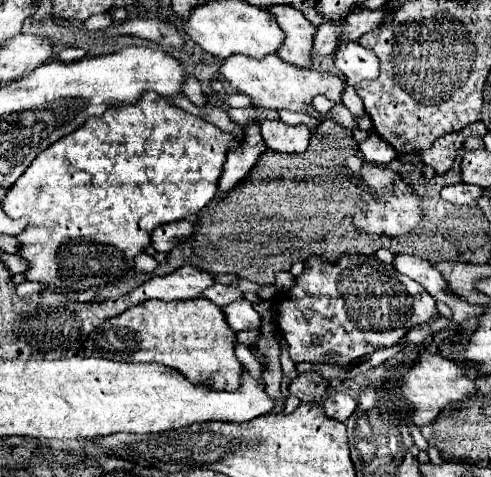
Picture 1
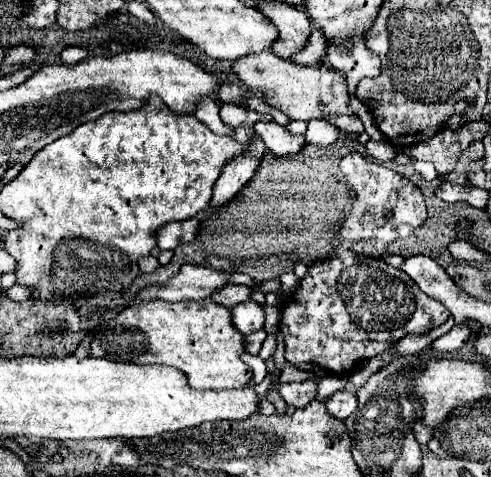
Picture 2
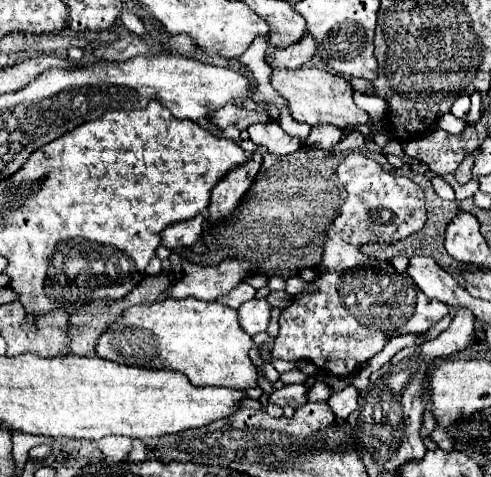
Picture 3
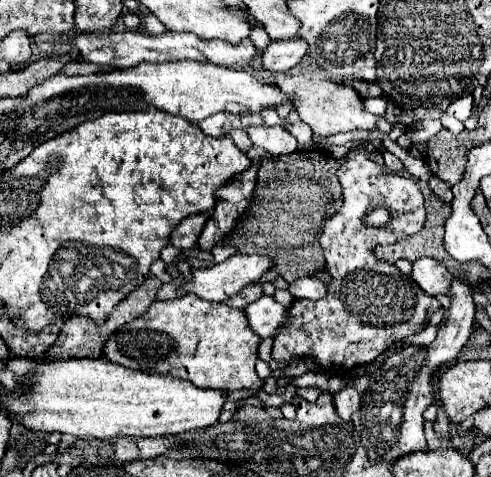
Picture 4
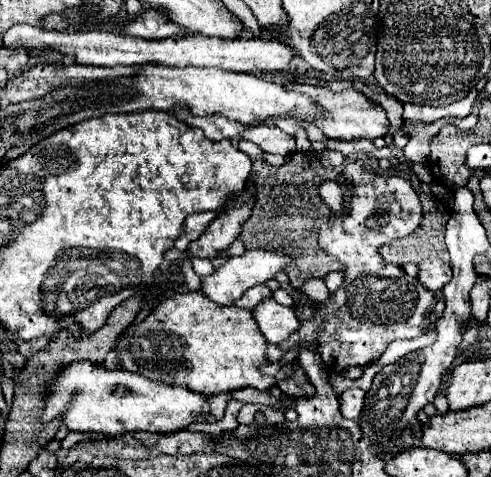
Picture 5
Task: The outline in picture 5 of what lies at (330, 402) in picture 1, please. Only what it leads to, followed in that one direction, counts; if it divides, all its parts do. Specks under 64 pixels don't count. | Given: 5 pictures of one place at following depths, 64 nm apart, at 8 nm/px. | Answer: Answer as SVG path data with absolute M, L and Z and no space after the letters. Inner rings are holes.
M350 388L350 390L344 390L342 394L338 394L338 400L340 400L340 412L344 418L352 418L356 420L362 412L362 406L364 406L364 390L358 390L358 388Z

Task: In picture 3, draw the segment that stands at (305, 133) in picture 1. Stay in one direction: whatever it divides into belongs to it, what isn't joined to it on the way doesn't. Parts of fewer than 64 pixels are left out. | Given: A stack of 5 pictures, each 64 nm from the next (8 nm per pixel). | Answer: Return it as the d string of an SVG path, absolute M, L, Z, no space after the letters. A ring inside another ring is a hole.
M268 122L268 124L252 124L248 128L250 132L250 138L256 146L260 148L266 148L270 154L276 154L276 156L284 156L284 154L292 154L296 152L302 142L300 138L292 138L288 136L280 124L276 122Z

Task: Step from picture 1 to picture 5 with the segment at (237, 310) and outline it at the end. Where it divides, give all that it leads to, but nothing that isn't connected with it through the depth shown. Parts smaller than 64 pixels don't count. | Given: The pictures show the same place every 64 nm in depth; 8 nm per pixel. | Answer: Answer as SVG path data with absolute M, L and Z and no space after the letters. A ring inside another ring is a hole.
M274 298L262 300L252 310L252 316L254 316L260 332L264 334L264 338L272 344L280 344L292 332L296 332L298 326L300 326L300 320L296 318L294 310L280 306Z

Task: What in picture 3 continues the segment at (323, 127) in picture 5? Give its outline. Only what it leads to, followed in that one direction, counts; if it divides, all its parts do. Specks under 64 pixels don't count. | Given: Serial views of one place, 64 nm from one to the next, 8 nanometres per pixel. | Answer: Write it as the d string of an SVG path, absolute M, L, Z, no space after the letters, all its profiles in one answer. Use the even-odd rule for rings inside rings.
M272 68L270 84L288 102L290 116L298 122L306 122L310 126L326 122L326 124L336 124L340 128L368 122L368 114L364 110L360 110L352 100L350 82L346 82L340 74L334 74L332 70L320 70L320 68L276 70L276 68Z

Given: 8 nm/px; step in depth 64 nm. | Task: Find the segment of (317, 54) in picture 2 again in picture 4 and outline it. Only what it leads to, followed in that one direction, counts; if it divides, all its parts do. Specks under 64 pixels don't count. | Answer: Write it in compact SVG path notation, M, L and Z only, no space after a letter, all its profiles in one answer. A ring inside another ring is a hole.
M302 38L286 40L286 42L270 42L262 54L264 70L278 74L294 68L308 54L308 42Z

